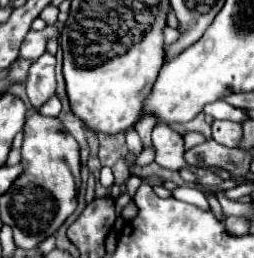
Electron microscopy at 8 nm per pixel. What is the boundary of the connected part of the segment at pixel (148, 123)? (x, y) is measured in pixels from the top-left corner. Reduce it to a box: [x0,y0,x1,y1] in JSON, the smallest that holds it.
[136,117,156,149]

